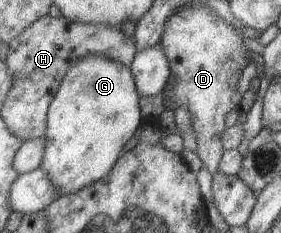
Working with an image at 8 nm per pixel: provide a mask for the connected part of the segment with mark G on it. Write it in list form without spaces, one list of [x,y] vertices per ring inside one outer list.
[[[89,54],[67,69],[57,93],[47,108],[43,137],[45,147],[40,165],[60,196],[77,193],[83,187],[107,177],[107,173],[123,153],[125,143],[129,141],[129,137],[133,137],[139,125],[143,123],[138,99],[130,68],[123,67],[117,61],[109,61],[103,55]]]

